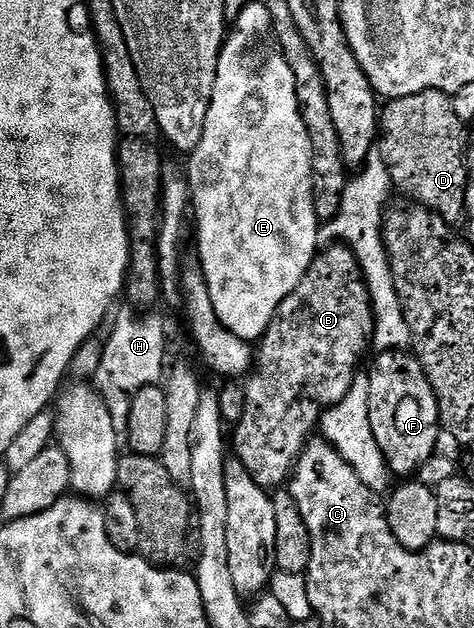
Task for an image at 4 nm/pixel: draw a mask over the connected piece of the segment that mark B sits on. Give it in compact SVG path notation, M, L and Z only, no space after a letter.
M333 245L327 249L321 250L313 259L310 269L306 273L306 277L302 277L302 281L298 285L298 289L294 289L294 293L290 293L290 297L286 297L286 301L282 301L282 305L278 309L278 313L272 318L272 323L266 329L266 333L258 341L258 346L254 351L255 367L251 372L250 378L244 387L246 393L246 413L242 413L242 421L235 424L233 433L230 435L230 447L234 450L235 458L242 461L242 465L246 465L246 473L250 473L250 477L254 477L254 481L259 487L265 489L280 489L291 480L293 471L296 470L296 463L300 459L304 448L308 446L313 438L314 432L317 430L320 422L322 409L333 407L343 395L348 392L352 380L357 378L360 367L360 358L364 355L364 350L370 347L370 340L373 338L373 316L370 293L367 289L367 283L364 280L363 273L360 271L359 261L355 259L354 253L345 245Z

